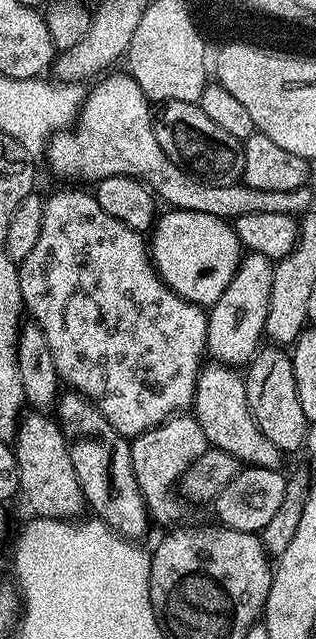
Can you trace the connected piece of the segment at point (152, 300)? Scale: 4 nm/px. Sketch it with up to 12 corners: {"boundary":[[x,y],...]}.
{"boundary":[[93,192],[45,198],[20,295],[127,439],[194,403],[207,310]]}

